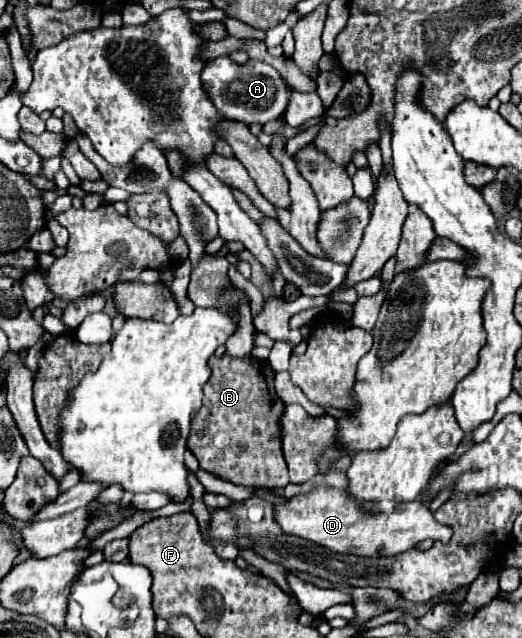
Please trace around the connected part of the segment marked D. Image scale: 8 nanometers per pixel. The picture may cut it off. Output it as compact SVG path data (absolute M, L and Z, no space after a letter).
M313 488L307 494L289 498L285 506L275 508L275 518L281 530L295 534L299 538L311 540L341 554L357 556L393 556L415 548L419 542L431 538L439 542L449 542L453 530L433 518L433 512L421 500L405 502L401 510L391 510L389 514L365 514L349 502L349 494L339 488Z

